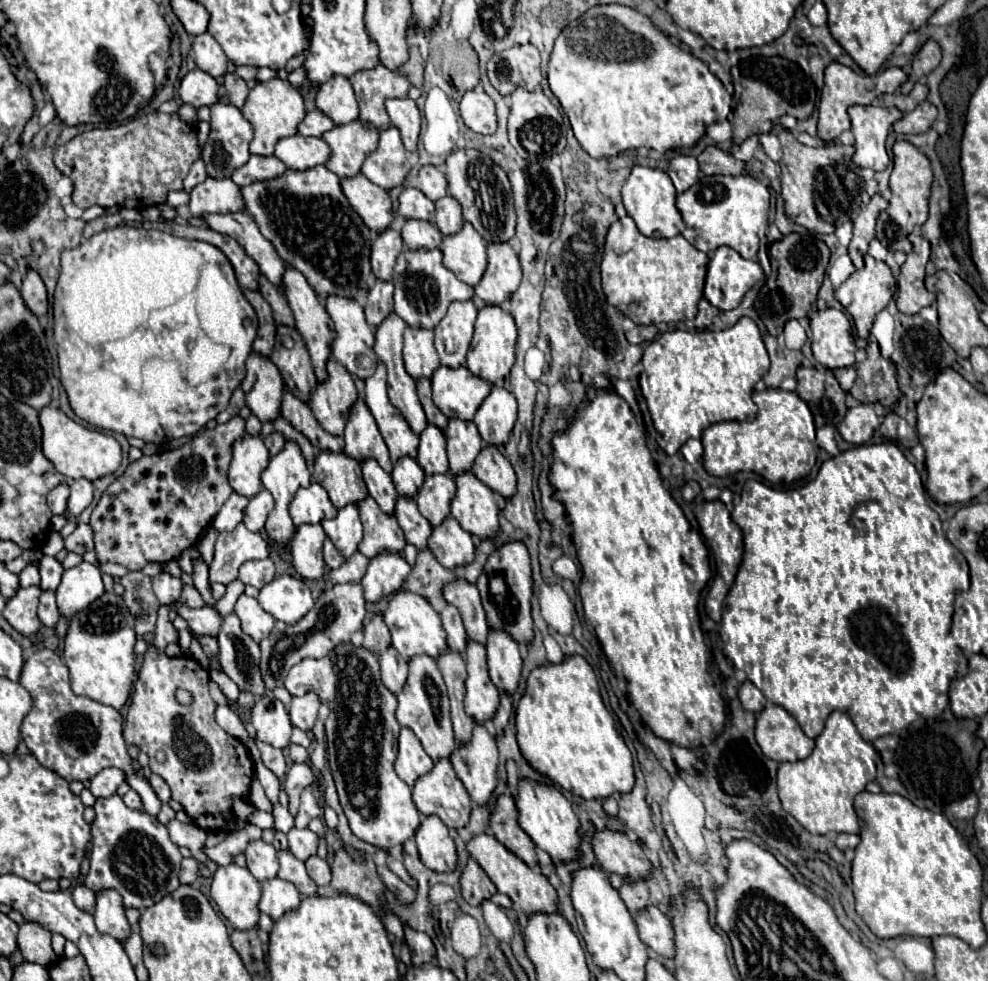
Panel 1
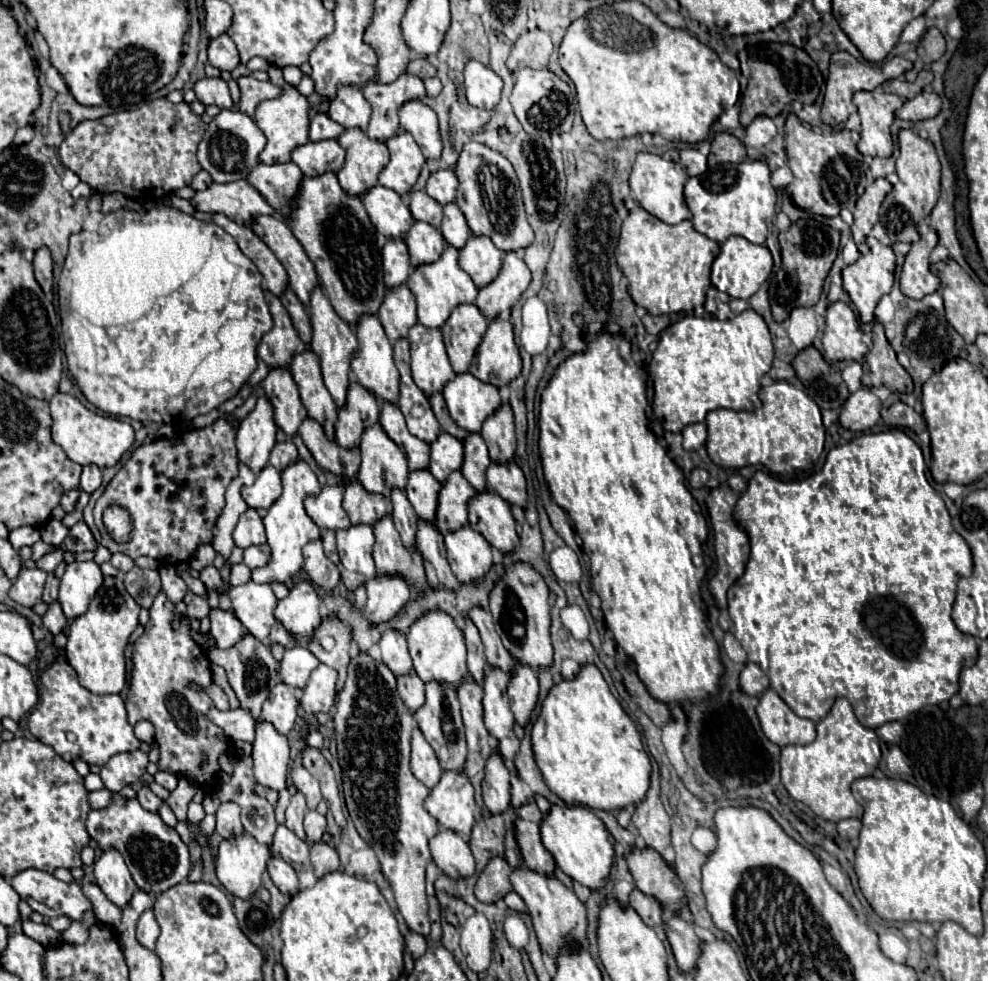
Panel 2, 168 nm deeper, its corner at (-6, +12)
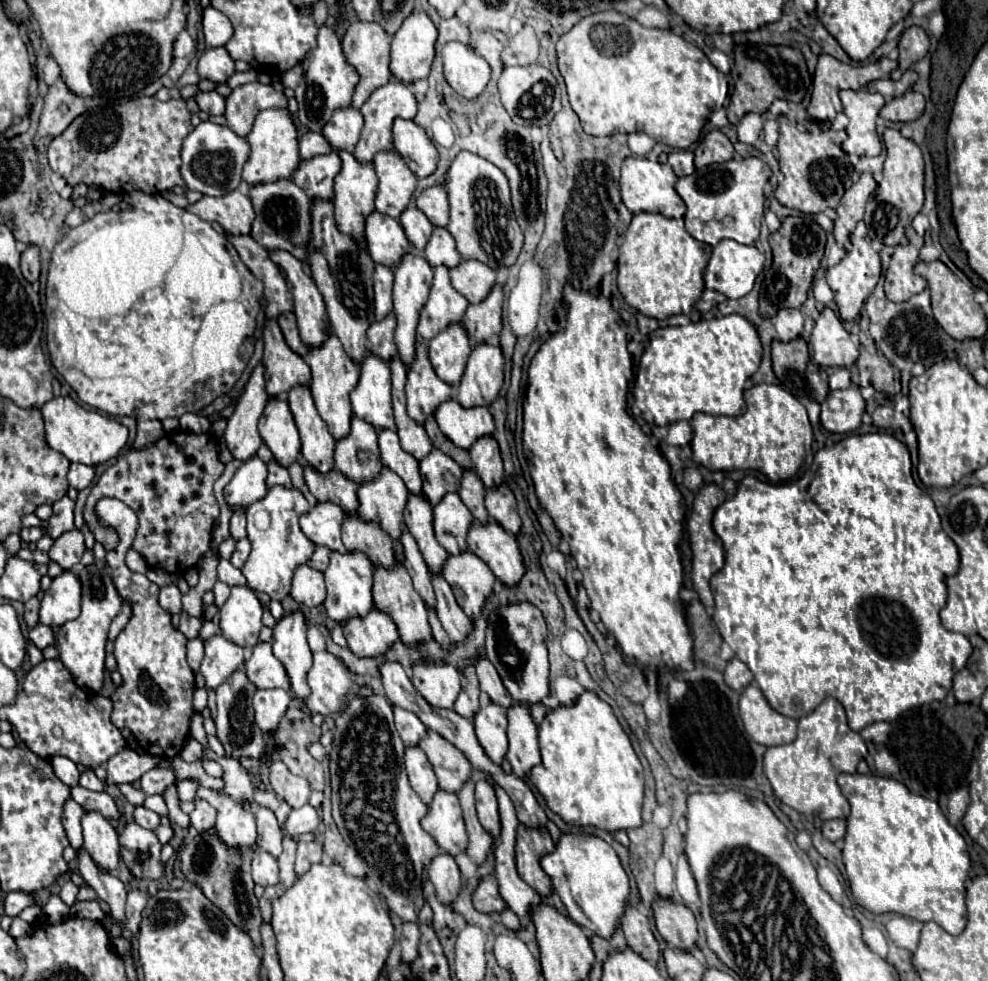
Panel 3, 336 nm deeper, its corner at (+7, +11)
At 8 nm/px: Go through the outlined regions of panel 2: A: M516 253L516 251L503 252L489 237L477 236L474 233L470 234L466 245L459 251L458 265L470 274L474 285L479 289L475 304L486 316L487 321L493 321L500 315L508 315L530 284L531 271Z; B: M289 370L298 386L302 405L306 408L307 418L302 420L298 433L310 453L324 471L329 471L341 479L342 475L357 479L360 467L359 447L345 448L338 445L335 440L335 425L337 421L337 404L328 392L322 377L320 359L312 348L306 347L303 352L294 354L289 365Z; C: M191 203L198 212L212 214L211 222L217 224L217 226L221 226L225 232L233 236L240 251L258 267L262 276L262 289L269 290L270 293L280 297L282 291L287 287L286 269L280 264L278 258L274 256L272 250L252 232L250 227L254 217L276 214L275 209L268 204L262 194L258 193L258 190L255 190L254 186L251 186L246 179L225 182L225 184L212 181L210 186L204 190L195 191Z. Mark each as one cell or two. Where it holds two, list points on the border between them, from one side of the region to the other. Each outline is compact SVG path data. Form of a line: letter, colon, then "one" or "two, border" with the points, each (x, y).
A: two, border (503, 252), (501, 265), (495, 276), (488, 283), (478, 288)
B: two, border (307, 416), (309, 415), (316, 420), (325, 433), (334, 439)
C: two, border (212, 214), (214, 212), (223, 213), (237, 223), (249, 226)

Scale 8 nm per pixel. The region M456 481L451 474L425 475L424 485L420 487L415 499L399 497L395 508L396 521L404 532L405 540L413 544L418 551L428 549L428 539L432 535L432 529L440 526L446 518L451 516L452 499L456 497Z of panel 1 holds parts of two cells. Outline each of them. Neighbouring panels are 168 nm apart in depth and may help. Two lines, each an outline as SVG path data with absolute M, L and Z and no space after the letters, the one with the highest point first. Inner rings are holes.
M451 474L425 475L415 501L420 514L432 527L440 526L451 516L452 499L456 497L456 481Z
M399 497L395 517L407 543L413 544L418 551L427 550L433 527L420 514L415 499Z

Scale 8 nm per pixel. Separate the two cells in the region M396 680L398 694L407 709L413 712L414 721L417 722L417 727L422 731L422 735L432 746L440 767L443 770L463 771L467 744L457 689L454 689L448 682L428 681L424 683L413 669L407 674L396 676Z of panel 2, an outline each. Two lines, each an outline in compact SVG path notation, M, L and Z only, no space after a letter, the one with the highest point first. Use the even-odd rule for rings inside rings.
M412 669L407 674L396 676L398 694L406 704L407 709L414 713L425 701L424 682Z
M437 681L424 683L424 688L425 701L418 710L414 711L414 721L417 722L417 727L432 746L440 767L443 770L463 771L467 755L467 744L457 689L454 689L448 682Z

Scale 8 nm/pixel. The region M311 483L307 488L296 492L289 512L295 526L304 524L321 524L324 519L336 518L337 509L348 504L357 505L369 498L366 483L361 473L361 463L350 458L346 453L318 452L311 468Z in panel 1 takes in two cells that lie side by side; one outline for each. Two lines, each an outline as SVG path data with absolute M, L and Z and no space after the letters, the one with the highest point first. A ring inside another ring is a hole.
M318 452L311 468L311 479L328 492L336 509L357 505L369 498L361 463L346 453Z
M311 481L307 488L296 492L289 512L295 526L321 524L324 519L336 518L337 509L332 505L328 492L318 482Z

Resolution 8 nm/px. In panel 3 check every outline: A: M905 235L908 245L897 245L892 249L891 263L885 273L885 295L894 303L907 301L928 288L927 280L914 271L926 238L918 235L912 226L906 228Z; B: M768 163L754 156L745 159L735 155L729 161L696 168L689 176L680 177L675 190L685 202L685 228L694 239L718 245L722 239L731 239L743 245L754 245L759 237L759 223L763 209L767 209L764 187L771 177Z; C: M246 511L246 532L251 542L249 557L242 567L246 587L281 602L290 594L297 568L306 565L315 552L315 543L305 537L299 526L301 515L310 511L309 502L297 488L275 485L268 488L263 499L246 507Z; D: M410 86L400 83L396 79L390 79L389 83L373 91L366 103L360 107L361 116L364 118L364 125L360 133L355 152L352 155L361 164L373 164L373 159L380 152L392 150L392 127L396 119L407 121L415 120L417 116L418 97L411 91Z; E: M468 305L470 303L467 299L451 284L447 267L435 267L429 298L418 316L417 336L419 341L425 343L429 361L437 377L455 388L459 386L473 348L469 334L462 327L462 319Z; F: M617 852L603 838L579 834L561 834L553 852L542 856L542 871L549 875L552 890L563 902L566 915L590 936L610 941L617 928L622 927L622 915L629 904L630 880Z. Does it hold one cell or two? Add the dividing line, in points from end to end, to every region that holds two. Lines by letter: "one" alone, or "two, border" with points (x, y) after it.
A: one
B: one
C: one
D: one
E: two, border (461, 324), (459, 322), (449, 324), (425, 343)
F: one

